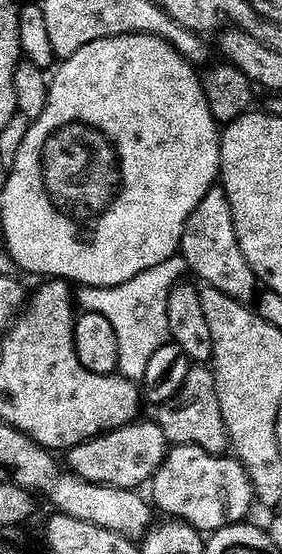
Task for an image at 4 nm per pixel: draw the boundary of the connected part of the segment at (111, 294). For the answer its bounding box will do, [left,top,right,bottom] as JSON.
[79,254,185,381]

